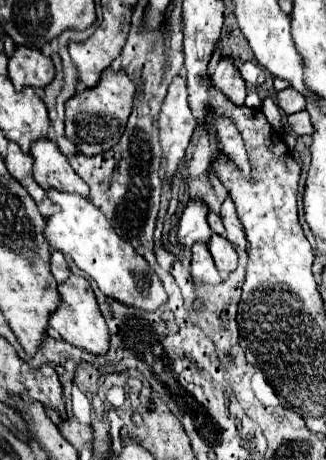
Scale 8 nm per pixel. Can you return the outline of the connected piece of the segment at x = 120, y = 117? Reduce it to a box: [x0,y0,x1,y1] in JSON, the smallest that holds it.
[65,67,135,155]

